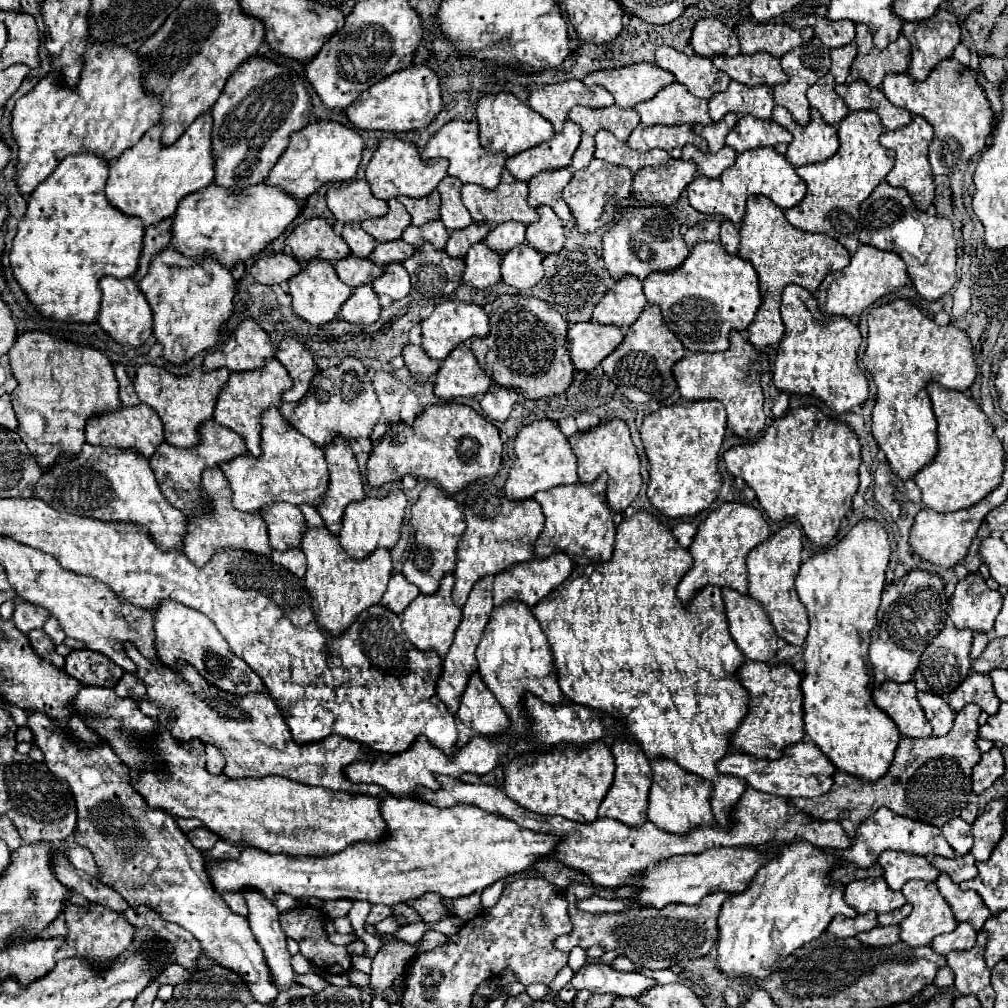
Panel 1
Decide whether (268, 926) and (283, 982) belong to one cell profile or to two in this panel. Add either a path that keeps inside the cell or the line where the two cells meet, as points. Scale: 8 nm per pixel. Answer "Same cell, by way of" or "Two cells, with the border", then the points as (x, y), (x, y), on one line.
Same cell, by way of (274, 959)

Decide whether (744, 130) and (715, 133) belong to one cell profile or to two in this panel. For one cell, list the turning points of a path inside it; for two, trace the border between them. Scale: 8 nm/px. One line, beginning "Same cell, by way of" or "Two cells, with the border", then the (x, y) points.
Two cells, with the border (727, 145), (727, 133), (731, 132), (731, 129), (734, 128), (740, 116)

